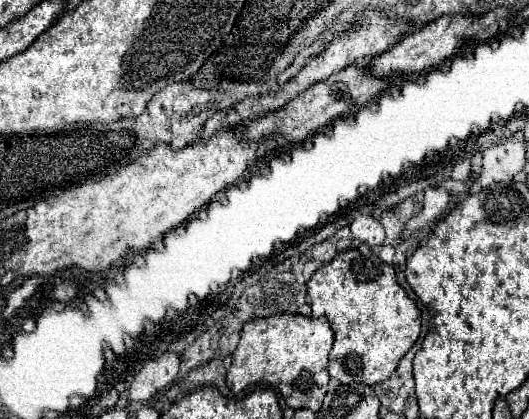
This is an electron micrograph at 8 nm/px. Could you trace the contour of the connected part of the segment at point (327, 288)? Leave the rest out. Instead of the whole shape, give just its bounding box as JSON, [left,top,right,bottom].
[307,249,421,385]

